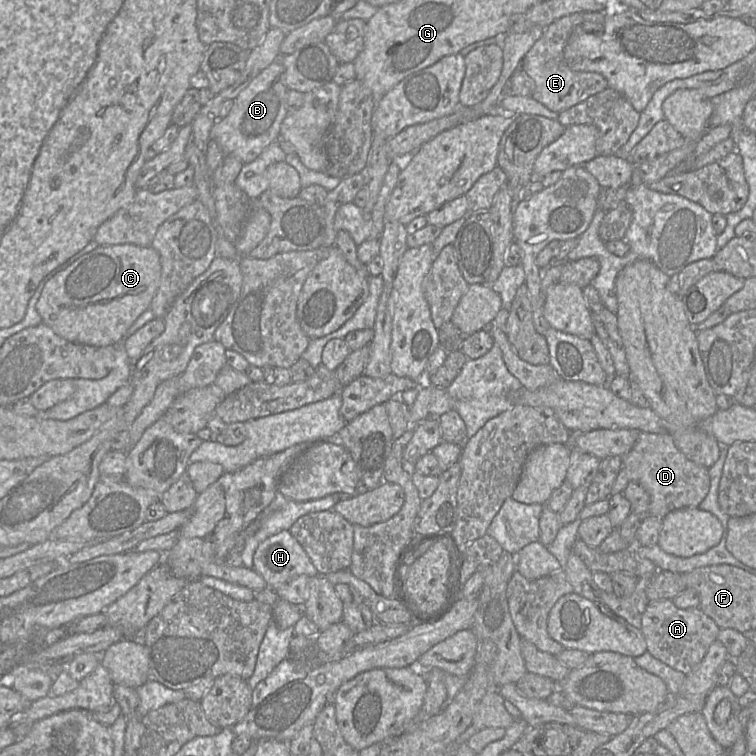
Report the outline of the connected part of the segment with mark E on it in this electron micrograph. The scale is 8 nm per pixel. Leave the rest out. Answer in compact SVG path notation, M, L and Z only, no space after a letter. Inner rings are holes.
M604 11L577 12L564 16L544 28L542 36L534 43L522 60L521 68L535 81L532 97L553 112L560 113L586 100L608 87L608 82L597 72L583 72L572 70L564 60L564 48L572 31L584 22L603 24L606 18Z

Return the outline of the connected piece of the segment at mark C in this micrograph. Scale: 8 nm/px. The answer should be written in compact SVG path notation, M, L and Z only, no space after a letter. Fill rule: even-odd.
M151 245L97 246L48 280L36 309L43 324L70 342L96 347L115 345L150 307L160 276L160 256Z

